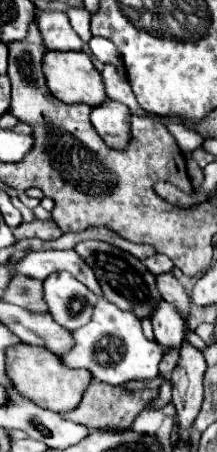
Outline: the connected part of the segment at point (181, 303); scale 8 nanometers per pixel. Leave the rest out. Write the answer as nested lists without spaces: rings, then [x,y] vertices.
[[[164,273],[156,277],[158,291],[162,293],[162,299],[166,303],[172,303],[176,309],[180,309],[180,315],[184,315],[184,331],[188,331],[188,313],[190,313],[190,297],[186,295],[184,287],[172,273]]]

